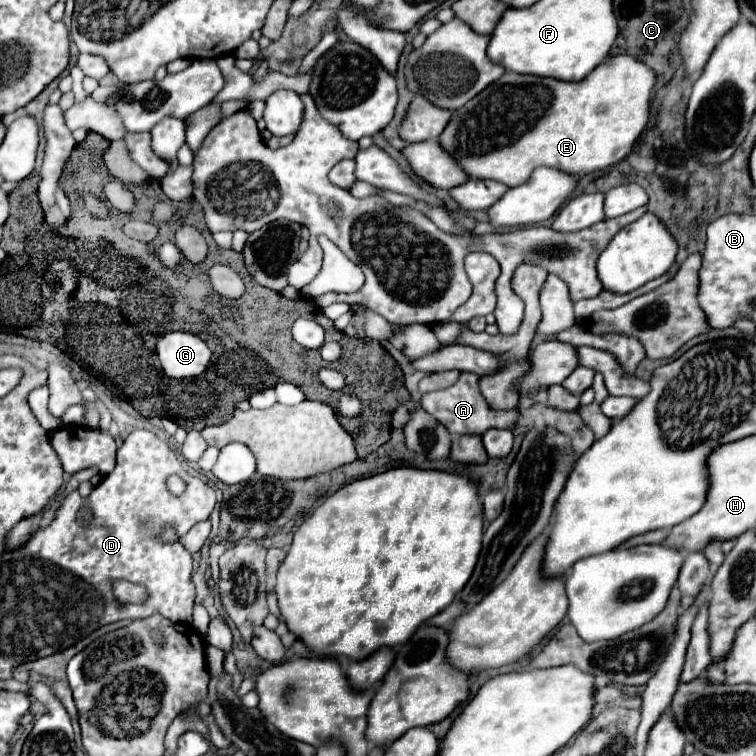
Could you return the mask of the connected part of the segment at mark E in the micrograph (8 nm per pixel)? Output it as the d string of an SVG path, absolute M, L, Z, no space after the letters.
M629 54L607 58L581 82L561 82L557 78L505 72L497 82L487 86L481 94L455 112L439 136L439 142L455 156L471 178L489 178L507 186L519 186L539 166L551 166L583 176L617 164L631 152L633 144L647 128L655 80L657 74Z

